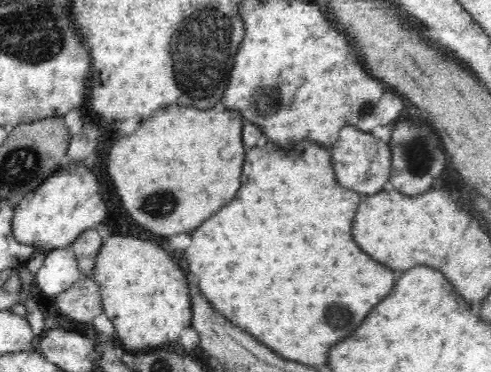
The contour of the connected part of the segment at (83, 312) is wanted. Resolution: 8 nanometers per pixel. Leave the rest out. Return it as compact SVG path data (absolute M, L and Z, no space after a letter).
M92 276L79 277L79 280L71 288L55 296L52 304L58 314L67 314L69 318L79 322L90 322L93 318L97 318L101 312L104 312L99 283Z

